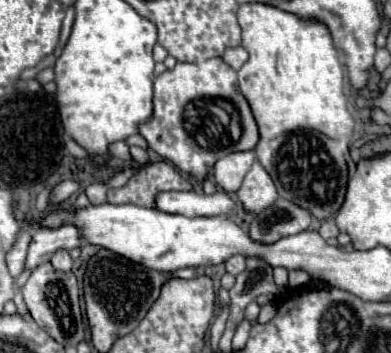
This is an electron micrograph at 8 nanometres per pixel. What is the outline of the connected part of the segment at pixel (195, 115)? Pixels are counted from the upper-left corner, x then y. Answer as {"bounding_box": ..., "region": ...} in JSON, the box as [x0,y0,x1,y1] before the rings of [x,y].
{"bounding_box":[139,58,259,180],"region":[[[211,58],[203,64],[177,62],[173,70],[165,70],[155,78],[153,106],[153,118],[139,126],[139,134],[149,142],[151,150],[197,180],[207,178],[217,158],[231,152],[253,150],[259,142],[255,118],[237,86],[237,72],[225,64],[223,58]]]}

